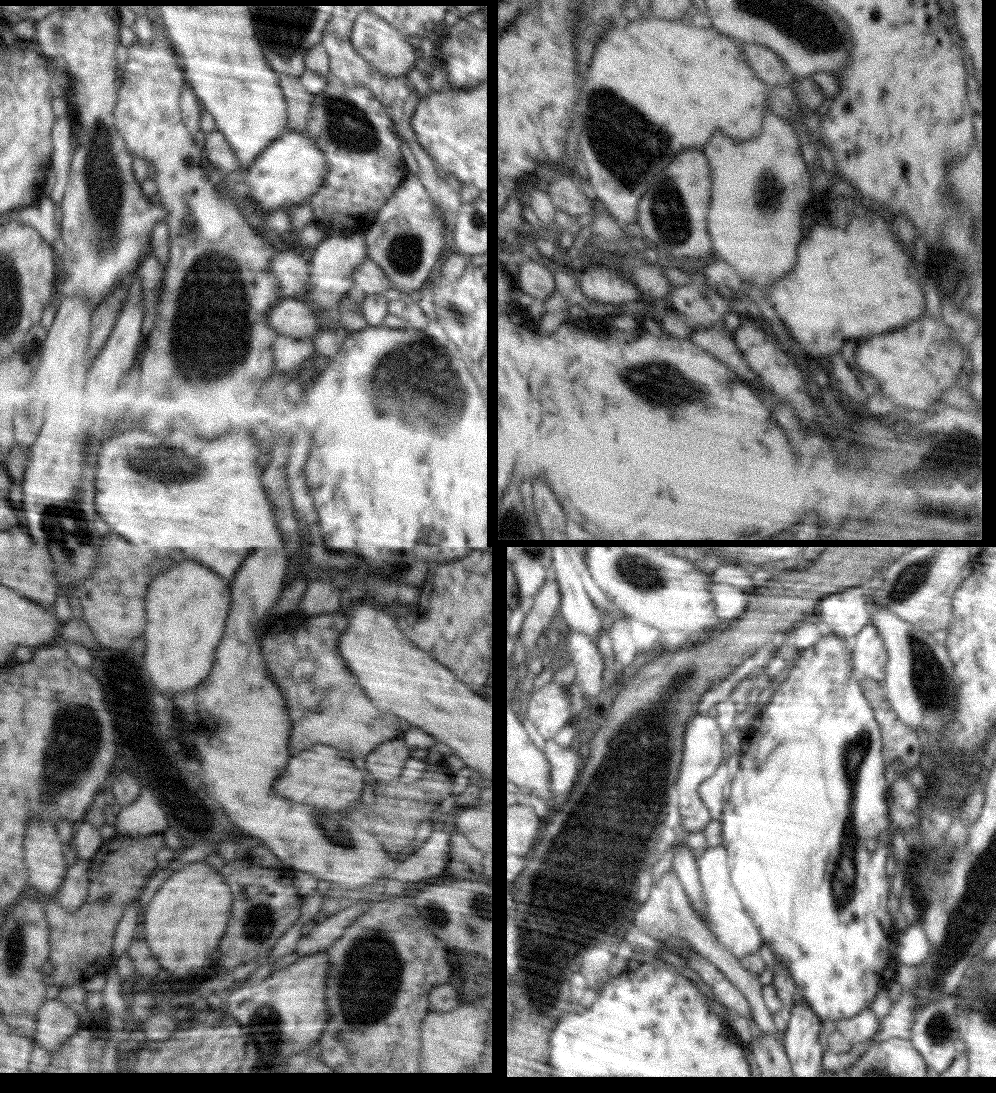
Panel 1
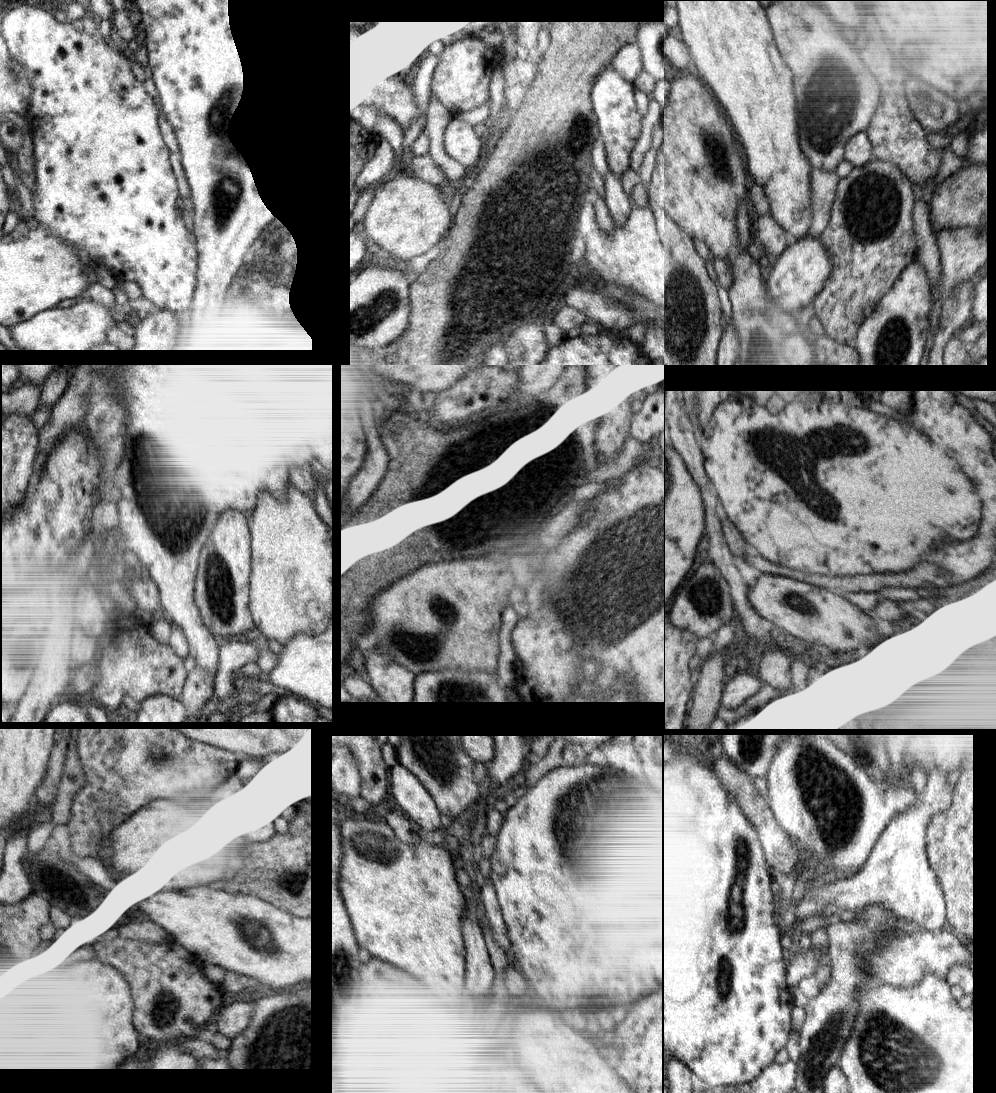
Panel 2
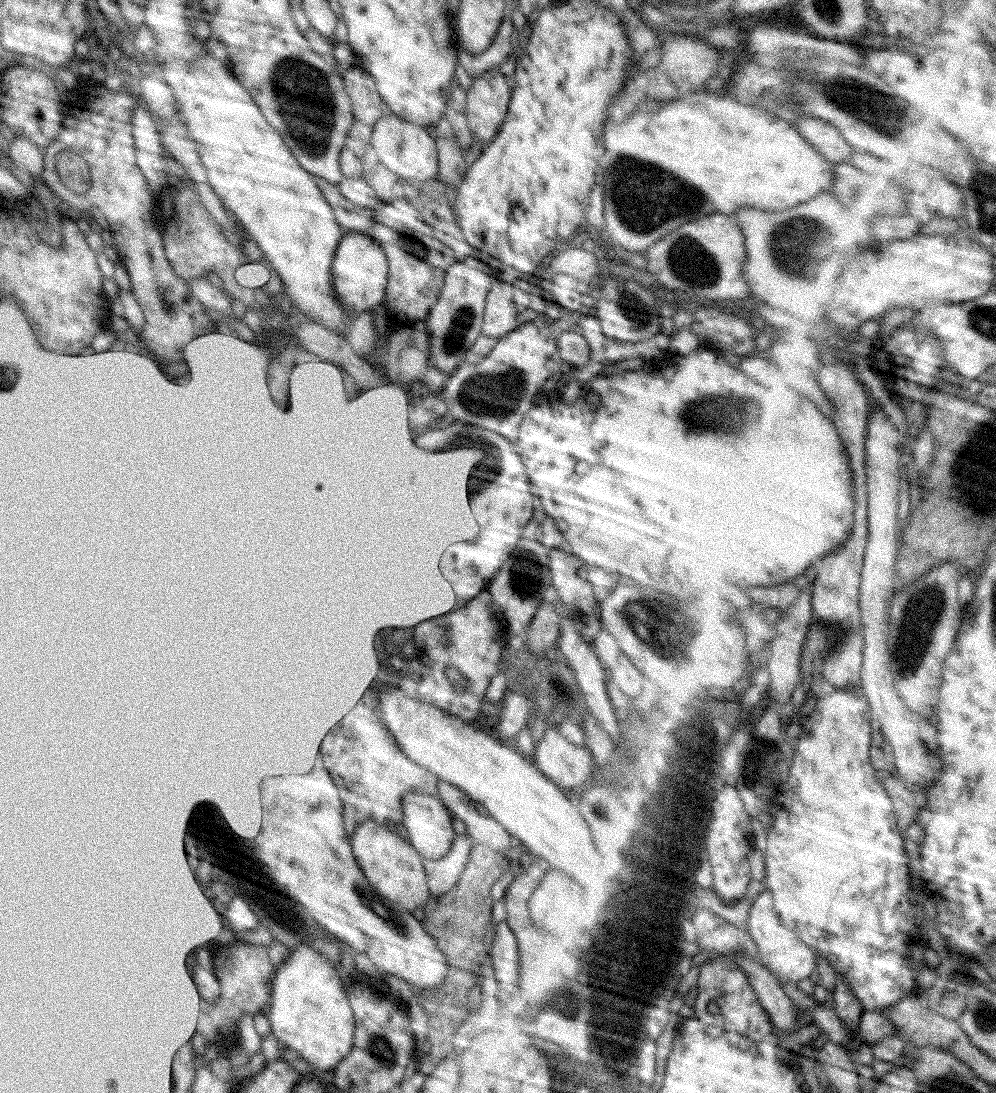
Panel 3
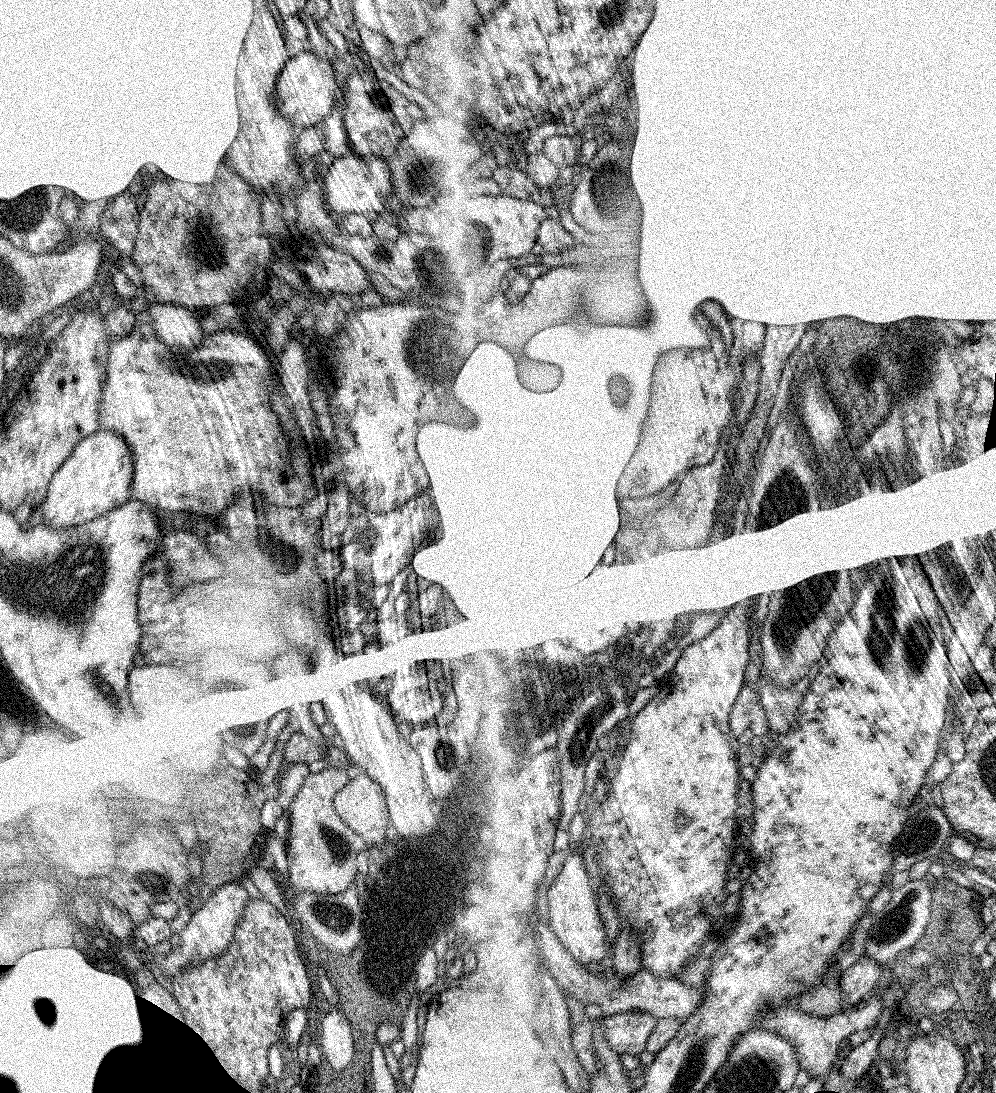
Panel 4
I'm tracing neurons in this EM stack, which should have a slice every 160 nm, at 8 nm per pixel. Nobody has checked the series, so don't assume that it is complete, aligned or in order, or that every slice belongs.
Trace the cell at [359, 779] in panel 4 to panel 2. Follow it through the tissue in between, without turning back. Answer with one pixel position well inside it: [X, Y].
[405, 214]

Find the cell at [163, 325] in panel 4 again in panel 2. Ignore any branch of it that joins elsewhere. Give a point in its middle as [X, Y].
[409, 792]

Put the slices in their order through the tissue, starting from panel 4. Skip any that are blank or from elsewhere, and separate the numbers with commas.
4, 3, 1, 2

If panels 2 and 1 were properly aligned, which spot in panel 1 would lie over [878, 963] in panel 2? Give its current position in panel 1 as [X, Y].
[986, 889]

